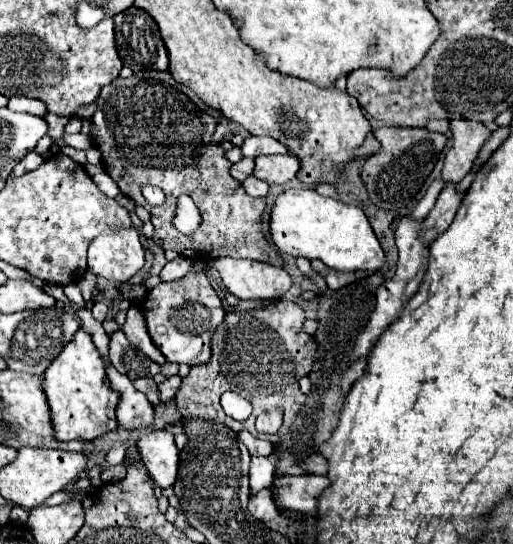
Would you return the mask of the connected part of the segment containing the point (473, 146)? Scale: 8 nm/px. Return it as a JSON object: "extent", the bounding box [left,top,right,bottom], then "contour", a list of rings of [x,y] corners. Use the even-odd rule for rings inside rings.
{"extent":[441,120,491,186],"contour":[[[453,120],[451,132],[453,132],[453,146],[445,156],[445,166],[441,172],[445,186],[457,184],[465,178],[465,174],[473,166],[473,160],[477,158],[479,148],[491,136],[491,132],[481,122],[469,122],[469,120]]]}

